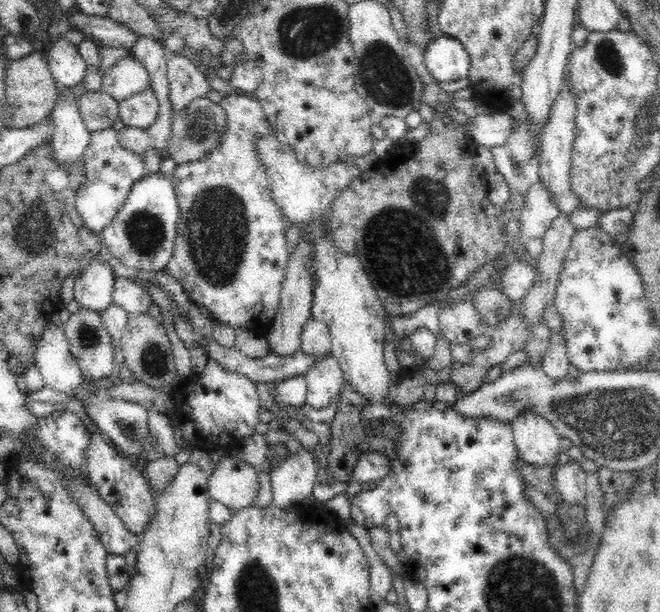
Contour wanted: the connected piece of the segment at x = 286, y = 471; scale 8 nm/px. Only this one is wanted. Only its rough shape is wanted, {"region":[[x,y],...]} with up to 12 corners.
{"region":[[303,448],[269,472],[274,506],[307,502],[317,483]]}

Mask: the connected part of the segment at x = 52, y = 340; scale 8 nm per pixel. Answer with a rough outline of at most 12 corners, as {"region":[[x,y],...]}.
{"region":[[46,324],[34,354],[44,387],[74,396],[85,376],[62,324]]}

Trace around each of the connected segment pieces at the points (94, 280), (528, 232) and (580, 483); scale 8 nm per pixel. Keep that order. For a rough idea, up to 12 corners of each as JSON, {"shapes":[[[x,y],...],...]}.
{"shapes":[[[93,256],[75,278],[74,299],[85,310],[112,304],[116,279]],[[538,181],[524,196],[519,232],[543,238],[560,214]],[[569,461],[555,468],[553,486],[569,506],[586,505],[586,474]]]}

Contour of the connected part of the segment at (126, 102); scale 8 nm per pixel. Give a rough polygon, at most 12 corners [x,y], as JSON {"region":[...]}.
{"region":[[150,86],[119,102],[124,127],[149,129],[159,114]]}

